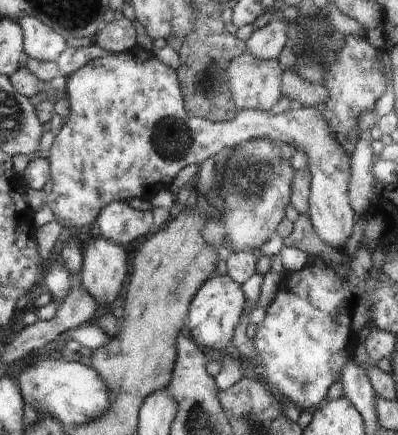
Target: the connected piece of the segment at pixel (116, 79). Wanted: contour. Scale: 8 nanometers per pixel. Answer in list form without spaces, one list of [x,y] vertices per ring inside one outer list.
[[[137,44],[133,46],[132,50],[127,50],[127,52],[115,52],[115,54],[105,54],[101,58],[95,58],[92,62],[85,64],[82,68],[79,68],[70,77],[66,78],[63,82],[63,87],[67,93],[69,99],[69,116],[64,120],[62,128],[57,133],[55,140],[50,148],[50,150],[45,154],[46,159],[49,162],[50,168],[50,178],[53,182],[52,189],[49,194],[45,190],[33,190],[25,189],[23,194],[23,200],[27,204],[28,208],[31,208],[34,212],[38,213],[41,208],[45,207],[45,204],[49,206],[52,210],[55,218],[60,217],[66,226],[73,226],[75,229],[91,229],[96,223],[97,216],[99,212],[114,201],[126,201],[129,198],[140,198],[151,202],[151,200],[164,188],[168,188],[174,182],[174,179],[180,176],[180,171],[185,168],[188,164],[201,164],[203,160],[211,158],[211,156],[216,157],[218,154],[225,153],[227,150],[233,149],[235,146],[247,142],[251,138],[269,138],[269,140],[279,140],[279,142],[285,142],[285,144],[291,144],[295,146],[297,150],[301,150],[307,155],[307,170],[311,174],[310,182],[310,194],[309,194],[309,211],[308,215],[311,220],[311,224],[315,230],[315,234],[319,236],[319,240],[324,242],[326,245],[332,246],[338,251],[342,252],[345,244],[351,238],[353,232],[353,226],[355,222],[355,212],[349,204],[349,196],[347,196],[347,190],[349,190],[349,176],[351,176],[351,170],[349,170],[349,158],[350,154],[345,152],[345,148],[339,144],[339,140],[333,136],[327,120],[323,118],[323,114],[313,107],[302,107],[291,108],[281,114],[274,114],[271,111],[262,112],[259,110],[246,109],[236,112],[235,118],[233,120],[227,120],[227,122],[210,122],[205,118],[198,118],[195,116],[190,116],[187,114],[184,108],[184,102],[182,100],[181,84],[179,83],[179,78],[175,69],[162,64],[157,58],[151,54],[151,50],[143,48]]]

